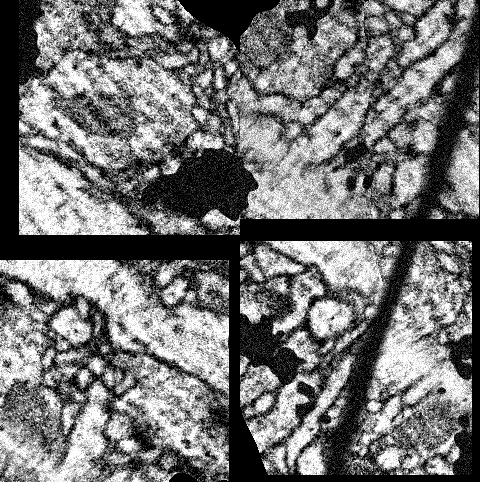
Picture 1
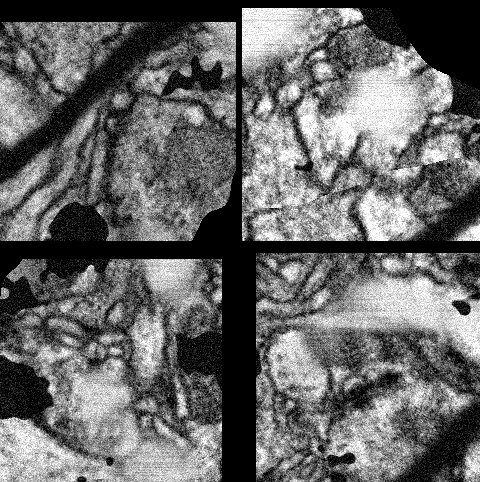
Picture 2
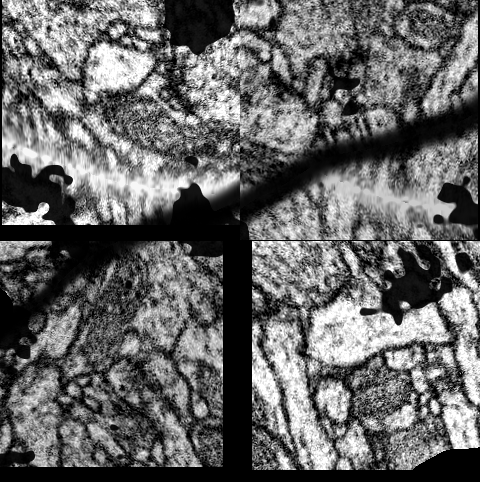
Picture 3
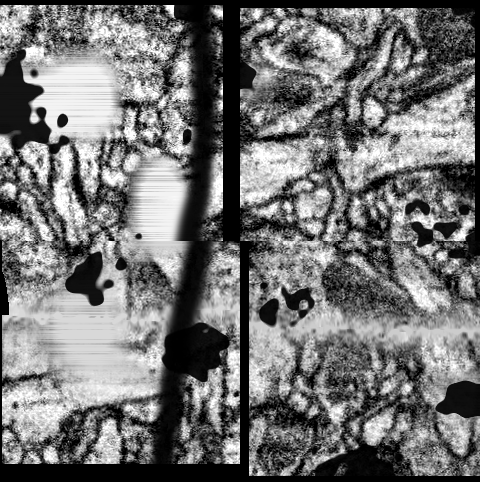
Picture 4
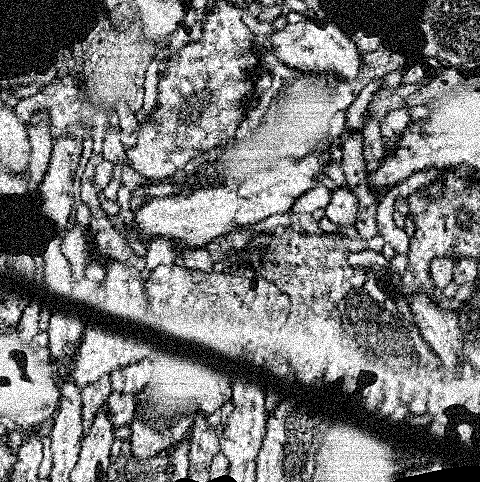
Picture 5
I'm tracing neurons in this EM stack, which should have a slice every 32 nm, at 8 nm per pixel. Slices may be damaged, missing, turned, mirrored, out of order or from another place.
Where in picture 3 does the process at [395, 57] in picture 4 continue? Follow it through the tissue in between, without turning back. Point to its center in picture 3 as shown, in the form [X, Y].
[44, 129]

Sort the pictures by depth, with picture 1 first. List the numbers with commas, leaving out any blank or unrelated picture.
1, 4, 2, 5, 3

